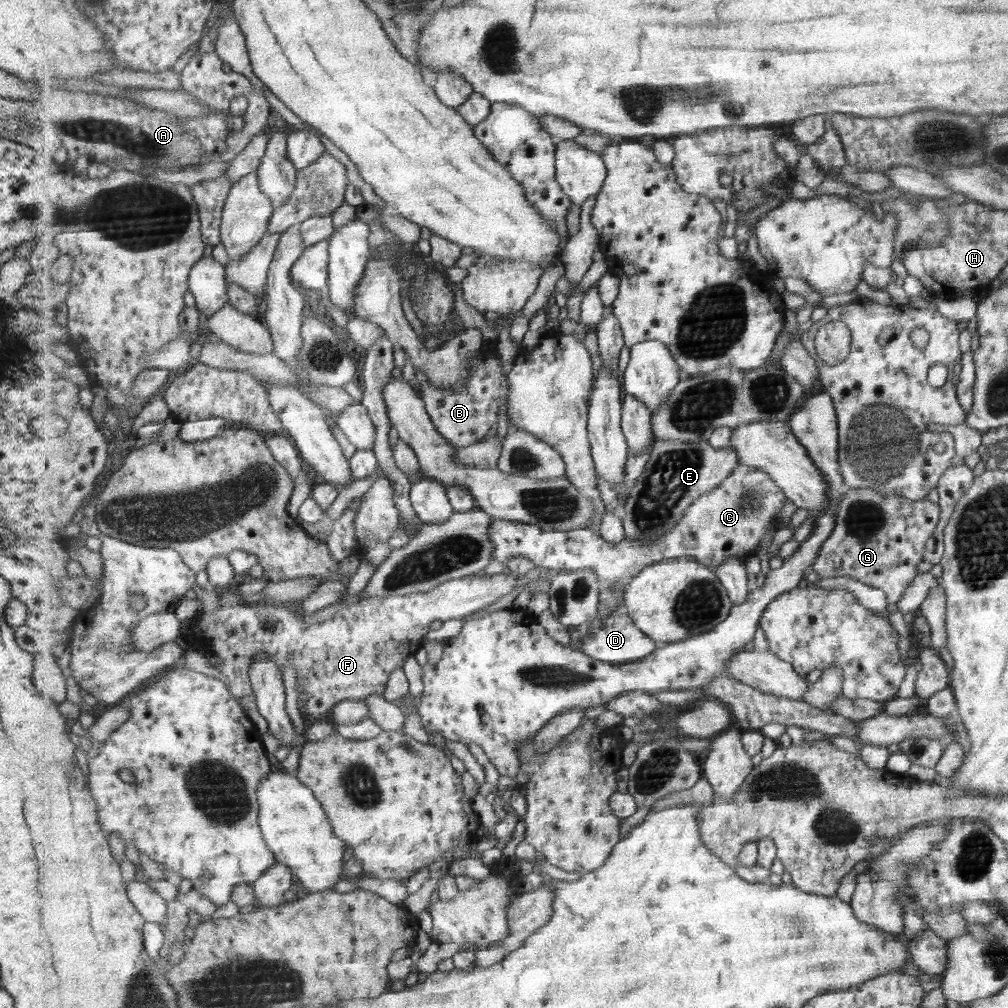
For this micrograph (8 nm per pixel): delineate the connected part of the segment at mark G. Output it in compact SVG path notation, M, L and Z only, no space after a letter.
M874 487L847 488L837 510L836 529L821 547L813 566L813 576L823 578L850 576L856 578L869 586L884 590L886 602L893 604L901 598L903 591L915 578L915 574L917 574L915 566L921 562L925 544L932 536L935 524L939 524L939 519L938 503L932 503L926 498L912 501L905 498L904 495L881 494L881 491Z

